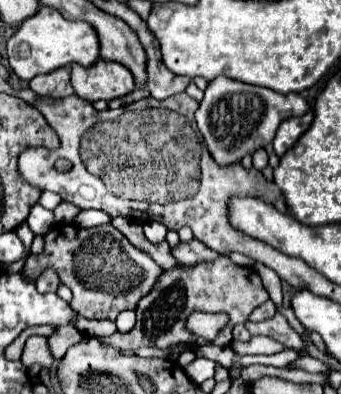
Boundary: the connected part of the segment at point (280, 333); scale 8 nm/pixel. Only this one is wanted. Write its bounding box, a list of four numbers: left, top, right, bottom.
[247,313,305,351]

